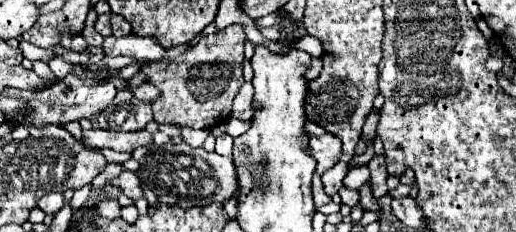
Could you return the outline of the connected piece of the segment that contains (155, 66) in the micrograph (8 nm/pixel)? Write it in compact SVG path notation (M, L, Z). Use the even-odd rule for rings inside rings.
M229 25L215 35L201 35L199 43L183 53L183 57L177 57L177 61L151 61L141 69L141 73L147 75L147 81L153 83L155 87L161 89L161 97L153 101L153 121L167 123L167 125L185 125L191 129L211 129L225 121L231 115L231 105L235 95L239 93L243 85L243 43L245 43L245 33L241 25Z

